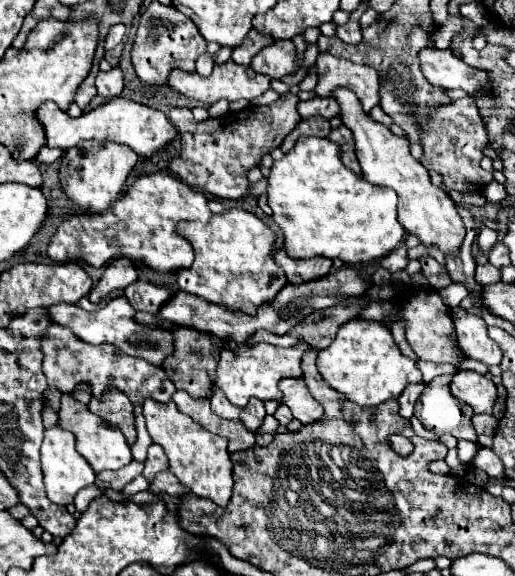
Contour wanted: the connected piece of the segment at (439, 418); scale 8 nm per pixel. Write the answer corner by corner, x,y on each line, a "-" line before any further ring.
438,376
428,382
416,402
414,414
424,424
424,428
436,434
452,434
458,440
478,442
470,422
474,410
452,396
450,380
452,376

